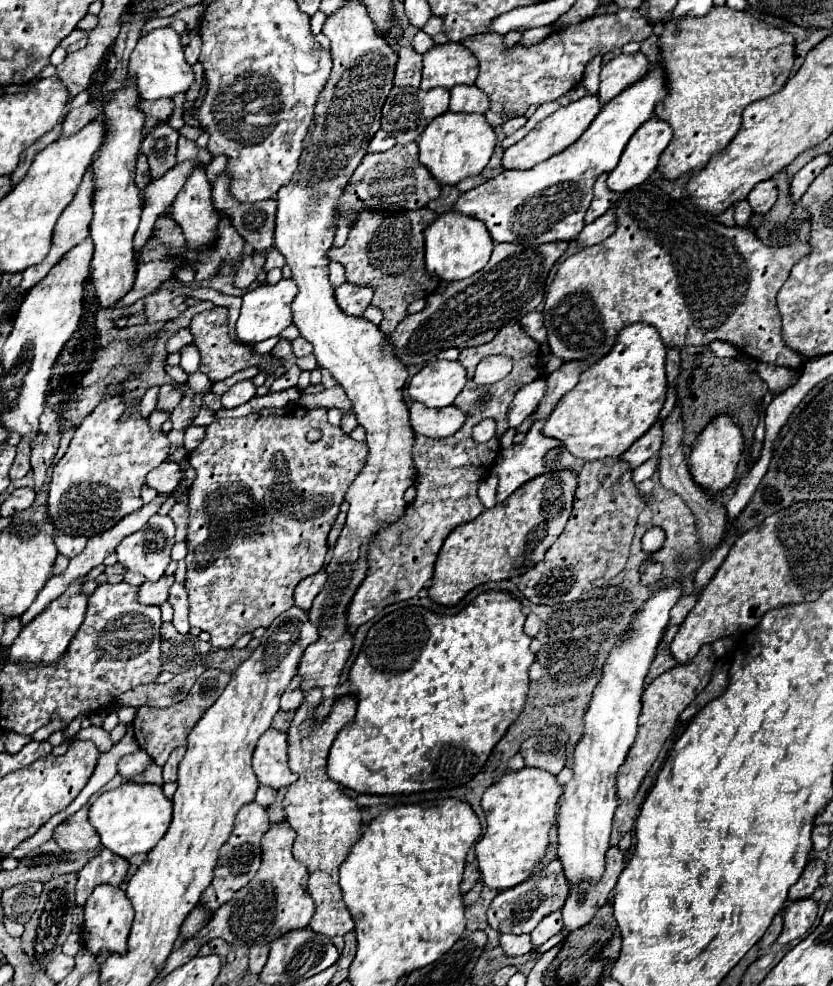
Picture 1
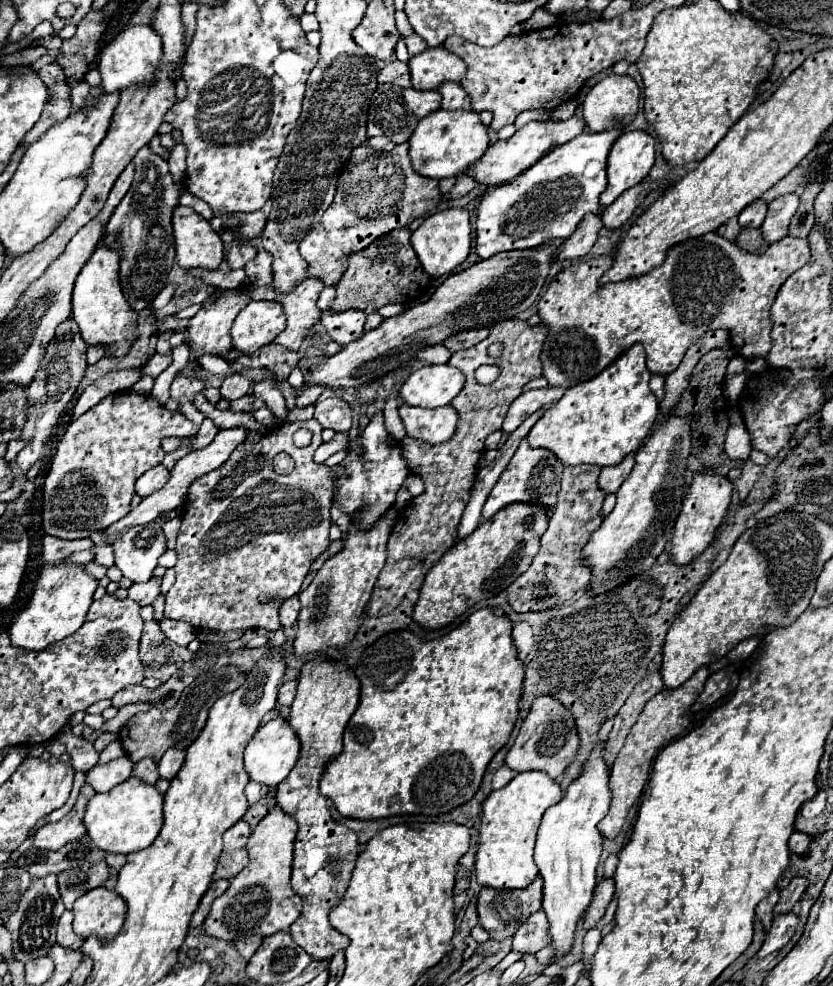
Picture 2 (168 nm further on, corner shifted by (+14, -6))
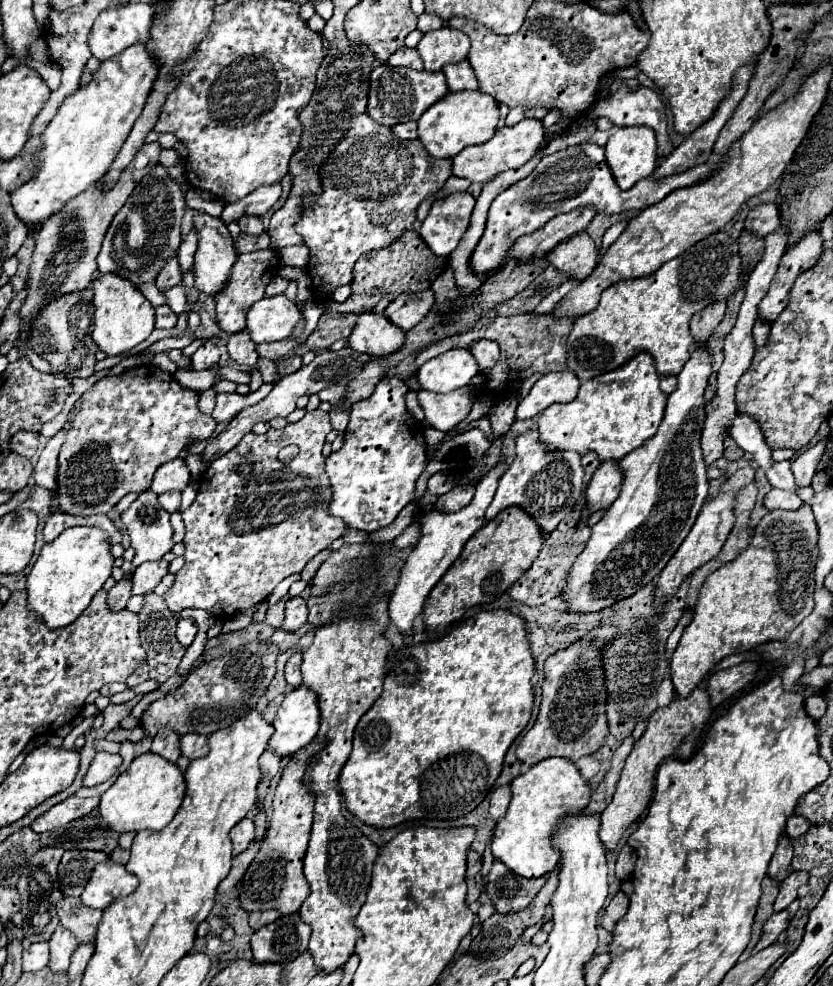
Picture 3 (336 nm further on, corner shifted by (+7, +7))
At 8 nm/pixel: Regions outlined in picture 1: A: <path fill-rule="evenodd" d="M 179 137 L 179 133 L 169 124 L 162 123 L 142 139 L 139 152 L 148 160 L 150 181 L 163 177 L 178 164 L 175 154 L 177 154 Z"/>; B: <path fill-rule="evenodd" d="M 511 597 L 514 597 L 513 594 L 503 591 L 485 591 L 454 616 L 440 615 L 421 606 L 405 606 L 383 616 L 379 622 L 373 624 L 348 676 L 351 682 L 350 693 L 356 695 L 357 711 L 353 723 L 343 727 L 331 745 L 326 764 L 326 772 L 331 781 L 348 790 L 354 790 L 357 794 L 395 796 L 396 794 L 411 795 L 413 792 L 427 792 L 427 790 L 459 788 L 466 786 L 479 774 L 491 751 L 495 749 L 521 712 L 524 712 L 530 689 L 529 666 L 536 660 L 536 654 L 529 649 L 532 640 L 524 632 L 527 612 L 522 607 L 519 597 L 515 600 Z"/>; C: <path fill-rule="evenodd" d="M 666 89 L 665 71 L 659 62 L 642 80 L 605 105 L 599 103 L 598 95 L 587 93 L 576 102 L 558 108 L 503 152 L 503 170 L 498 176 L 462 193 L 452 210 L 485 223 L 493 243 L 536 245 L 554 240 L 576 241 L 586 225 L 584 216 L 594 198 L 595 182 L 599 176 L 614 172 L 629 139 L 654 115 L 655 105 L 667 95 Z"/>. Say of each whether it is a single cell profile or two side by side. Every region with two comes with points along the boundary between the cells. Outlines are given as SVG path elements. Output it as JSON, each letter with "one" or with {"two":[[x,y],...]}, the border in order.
{"A":"one","B":"one","C":{"two":[[602,105],[589,126],[569,146],[527,169],[503,169]]}}

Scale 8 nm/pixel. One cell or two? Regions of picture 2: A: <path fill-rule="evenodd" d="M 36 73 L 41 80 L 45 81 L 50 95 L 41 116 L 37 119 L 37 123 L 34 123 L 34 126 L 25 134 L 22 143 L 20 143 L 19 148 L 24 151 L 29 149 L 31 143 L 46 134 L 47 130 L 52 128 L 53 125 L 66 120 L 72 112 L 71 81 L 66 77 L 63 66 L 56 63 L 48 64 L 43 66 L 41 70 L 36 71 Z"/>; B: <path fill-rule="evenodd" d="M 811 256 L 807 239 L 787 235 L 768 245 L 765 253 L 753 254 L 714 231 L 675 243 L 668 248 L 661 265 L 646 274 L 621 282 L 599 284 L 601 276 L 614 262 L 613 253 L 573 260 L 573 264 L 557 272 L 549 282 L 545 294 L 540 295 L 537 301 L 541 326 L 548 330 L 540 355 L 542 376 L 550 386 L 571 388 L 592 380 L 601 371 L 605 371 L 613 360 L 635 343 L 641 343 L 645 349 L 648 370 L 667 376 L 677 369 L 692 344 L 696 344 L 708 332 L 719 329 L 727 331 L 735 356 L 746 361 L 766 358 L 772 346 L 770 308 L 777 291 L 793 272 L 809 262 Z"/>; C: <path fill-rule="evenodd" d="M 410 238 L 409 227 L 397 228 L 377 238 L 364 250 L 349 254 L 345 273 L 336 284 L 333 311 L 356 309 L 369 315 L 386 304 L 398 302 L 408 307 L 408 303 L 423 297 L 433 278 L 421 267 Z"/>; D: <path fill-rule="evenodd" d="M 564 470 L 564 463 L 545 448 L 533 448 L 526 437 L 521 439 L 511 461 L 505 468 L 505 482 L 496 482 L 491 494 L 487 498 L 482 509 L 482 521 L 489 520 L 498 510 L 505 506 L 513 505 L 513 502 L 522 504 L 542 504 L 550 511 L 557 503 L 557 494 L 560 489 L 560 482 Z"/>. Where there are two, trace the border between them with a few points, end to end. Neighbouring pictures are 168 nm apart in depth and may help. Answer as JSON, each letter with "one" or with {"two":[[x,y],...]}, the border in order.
{"A":"one","B":"one","C":"one","D":"one"}

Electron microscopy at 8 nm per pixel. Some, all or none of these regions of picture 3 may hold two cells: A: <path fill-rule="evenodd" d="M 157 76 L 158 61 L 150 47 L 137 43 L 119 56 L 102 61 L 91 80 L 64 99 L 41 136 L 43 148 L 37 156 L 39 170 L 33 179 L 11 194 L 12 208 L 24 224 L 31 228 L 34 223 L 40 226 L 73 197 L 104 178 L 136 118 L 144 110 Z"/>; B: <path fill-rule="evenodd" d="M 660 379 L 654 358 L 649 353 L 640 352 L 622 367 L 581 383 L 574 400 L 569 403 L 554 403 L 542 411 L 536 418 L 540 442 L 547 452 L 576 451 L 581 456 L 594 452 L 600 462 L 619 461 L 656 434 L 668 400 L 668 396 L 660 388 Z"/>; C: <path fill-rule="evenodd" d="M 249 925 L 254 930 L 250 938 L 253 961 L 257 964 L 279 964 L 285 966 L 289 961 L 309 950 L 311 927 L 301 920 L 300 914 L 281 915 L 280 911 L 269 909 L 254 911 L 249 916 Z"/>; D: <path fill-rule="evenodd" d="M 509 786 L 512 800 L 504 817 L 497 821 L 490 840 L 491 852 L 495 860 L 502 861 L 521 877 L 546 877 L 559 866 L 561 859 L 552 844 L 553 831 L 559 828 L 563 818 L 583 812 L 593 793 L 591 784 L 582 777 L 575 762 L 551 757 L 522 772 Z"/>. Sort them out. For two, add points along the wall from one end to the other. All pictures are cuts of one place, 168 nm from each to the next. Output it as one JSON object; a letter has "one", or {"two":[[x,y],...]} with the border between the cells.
{"A":"one","B":"one","C":{"two":[[281,916],[272,922],[265,923],[254,931]]},"D":"one"}

